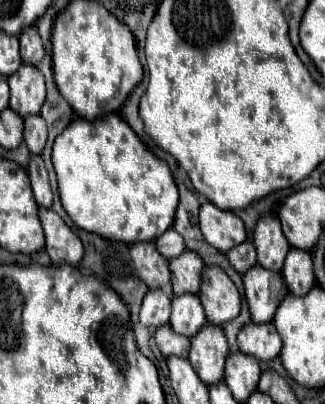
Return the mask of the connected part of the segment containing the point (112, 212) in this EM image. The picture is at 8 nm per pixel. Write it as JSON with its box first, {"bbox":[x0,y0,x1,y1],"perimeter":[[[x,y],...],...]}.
{"bbox":[53,113,179,245],"perimeter":[[[105,113],[95,121],[75,119],[69,123],[69,127],[53,143],[53,165],[59,181],[61,203],[77,227],[97,233],[103,239],[131,245],[137,241],[155,241],[169,229],[169,225],[173,225],[179,193],[171,171],[165,161],[147,151],[127,121],[117,113]]]}

